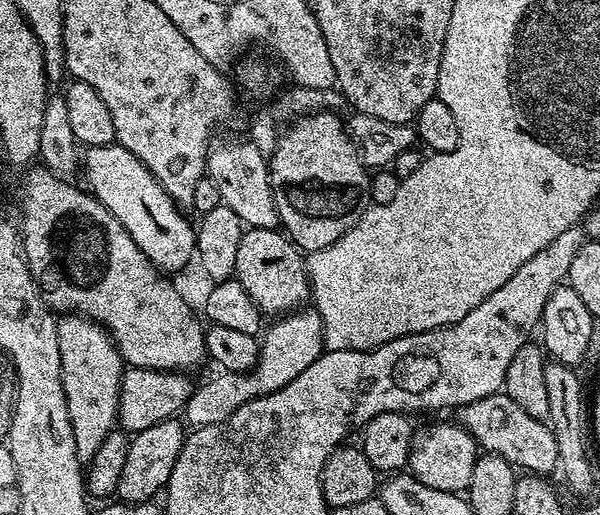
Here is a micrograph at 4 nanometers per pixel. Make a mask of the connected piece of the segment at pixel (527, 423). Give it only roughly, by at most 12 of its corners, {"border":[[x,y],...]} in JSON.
{"border":[[497,393],[457,408],[483,452],[541,477],[558,465],[554,430]]}

